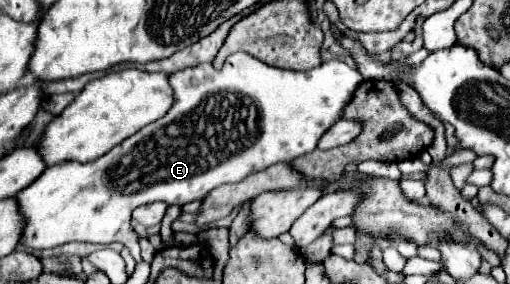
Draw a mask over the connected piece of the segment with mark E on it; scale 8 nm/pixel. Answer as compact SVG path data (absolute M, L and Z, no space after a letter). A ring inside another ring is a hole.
M235 52L227 58L223 70L215 70L211 64L199 64L171 74L169 82L175 90L175 104L161 120L141 128L137 134L93 162L81 164L69 160L47 168L39 180L17 194L21 212L27 220L21 236L23 246L43 250L67 242L121 242L131 250L133 258L141 262L139 234L131 228L131 212L137 206L151 204L155 200L183 206L187 202L201 200L221 184L239 182L251 172L313 152L319 138L341 118L345 104L351 102L351 96L363 82L363 76L341 60L323 62L319 68L309 72L293 72L253 60L247 52Z

